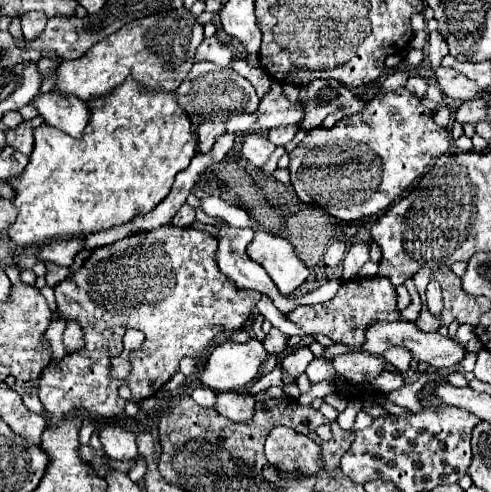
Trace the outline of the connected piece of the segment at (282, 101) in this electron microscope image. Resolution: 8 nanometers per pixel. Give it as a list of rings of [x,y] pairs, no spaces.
[[[273,82],[269,92],[260,100],[254,113],[257,116],[257,126],[261,130],[271,130],[275,126],[287,126],[303,120],[303,106],[297,102],[295,106],[285,98],[283,88]]]

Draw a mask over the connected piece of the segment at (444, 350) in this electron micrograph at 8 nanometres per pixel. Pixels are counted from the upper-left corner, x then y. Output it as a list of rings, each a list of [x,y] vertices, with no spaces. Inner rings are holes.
[[[401,320],[401,322],[375,322],[375,324],[367,326],[367,330],[365,330],[365,352],[383,354],[385,350],[389,350],[393,346],[401,346],[401,348],[411,350],[411,354],[417,360],[427,362],[429,366],[433,366],[437,370],[447,370],[447,368],[455,366],[465,354],[465,348],[455,344],[451,338],[445,338],[439,332],[427,334],[427,332],[419,330],[415,326],[415,322],[407,322],[407,320]]]

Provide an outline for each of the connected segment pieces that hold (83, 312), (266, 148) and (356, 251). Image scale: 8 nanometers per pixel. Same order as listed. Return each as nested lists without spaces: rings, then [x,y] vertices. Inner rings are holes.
[[[161,226],[149,232],[137,232],[133,236],[117,240],[115,244],[95,248],[75,274],[67,276],[55,286],[55,300],[59,312],[61,316],[65,316],[65,320],[77,320],[81,324],[85,334],[85,346],[81,352],[67,354],[59,362],[49,364],[39,378],[39,400],[45,408],[47,426],[53,426],[59,420],[67,418],[75,408],[85,408],[87,412],[103,418],[121,416],[127,400],[119,396],[119,386],[129,386],[131,400],[135,402],[151,398],[157,394],[157,390],[163,388],[163,384],[169,382],[171,376],[179,372],[181,358],[201,358],[201,354],[207,350],[209,342],[217,334],[239,330],[245,324],[261,294],[231,284],[231,280],[227,280],[227,276],[223,276],[217,268],[215,248],[217,238],[209,232],[199,232],[191,226]],[[127,328],[143,330],[145,342],[139,350],[129,352],[129,376],[123,380],[113,380],[111,358],[123,352],[123,334]]]
[[[249,134],[249,136],[245,136],[245,142],[243,142],[243,156],[253,164],[253,166],[257,166],[257,168],[261,168],[267,160],[269,160],[269,156],[271,156],[271,152],[275,150],[277,146],[275,144],[271,144],[267,138],[263,138],[263,136],[257,136],[257,134]]]
[[[361,242],[361,244],[355,244],[349,248],[349,252],[345,254],[343,258],[343,280],[353,280],[357,278],[361,266],[369,260],[369,248],[367,248],[367,242]]]

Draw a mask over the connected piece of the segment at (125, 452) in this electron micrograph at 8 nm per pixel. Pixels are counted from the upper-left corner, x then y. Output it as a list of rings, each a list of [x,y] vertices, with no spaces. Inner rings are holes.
[[[107,426],[101,434],[101,444],[107,456],[115,462],[131,462],[137,456],[135,434],[121,426]]]

